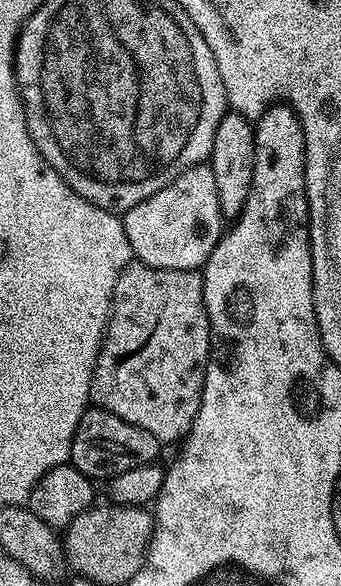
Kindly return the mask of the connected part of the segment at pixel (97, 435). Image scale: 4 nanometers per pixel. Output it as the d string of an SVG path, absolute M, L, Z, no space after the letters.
M89 408L81 416L77 432L73 432L69 462L89 479L106 479L121 472L129 472L129 468L156 461L160 457L159 450L161 444L153 432L145 432L145 428L137 428L137 424L129 424L108 410Z

